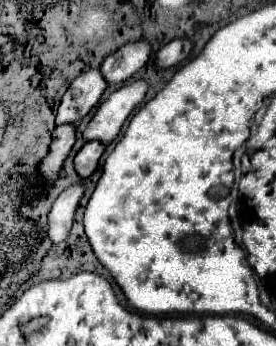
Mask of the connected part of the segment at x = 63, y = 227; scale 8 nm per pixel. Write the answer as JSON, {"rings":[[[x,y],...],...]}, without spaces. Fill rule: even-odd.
{"rings":[[[84,180],[76,186],[70,186],[66,192],[62,192],[58,196],[58,200],[54,202],[50,214],[48,214],[48,238],[50,242],[56,246],[60,242],[64,242],[70,234],[70,228],[74,224],[74,212],[78,208],[80,198],[84,196]]]}

